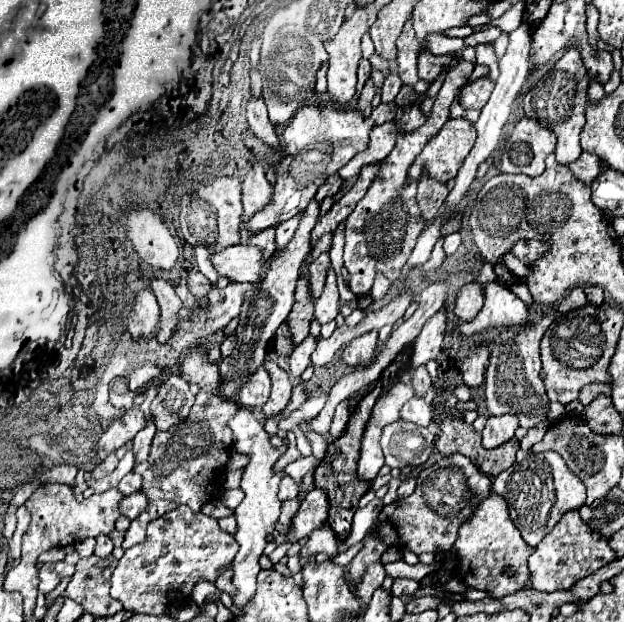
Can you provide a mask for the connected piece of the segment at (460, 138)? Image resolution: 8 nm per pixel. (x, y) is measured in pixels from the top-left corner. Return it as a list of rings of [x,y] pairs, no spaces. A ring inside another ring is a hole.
[[[448,119],[438,135],[434,135],[410,167],[410,181],[420,181],[422,169],[436,181],[456,177],[462,161],[476,141],[476,129],[468,119]]]

